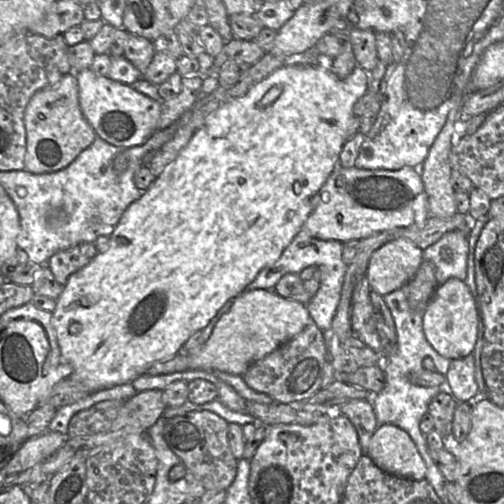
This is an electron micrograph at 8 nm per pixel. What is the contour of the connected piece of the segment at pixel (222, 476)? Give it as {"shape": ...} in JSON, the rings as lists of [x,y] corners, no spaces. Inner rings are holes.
{"shape":[[[190,411],[165,419],[164,438],[170,449],[180,458],[187,471],[192,472],[206,489],[227,490],[235,479],[238,461],[230,448],[228,423],[208,411]]]}

